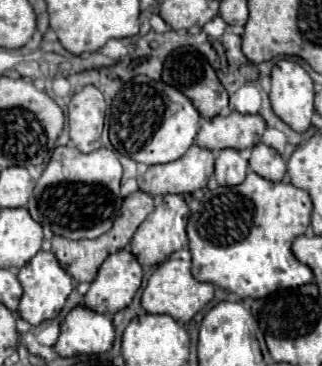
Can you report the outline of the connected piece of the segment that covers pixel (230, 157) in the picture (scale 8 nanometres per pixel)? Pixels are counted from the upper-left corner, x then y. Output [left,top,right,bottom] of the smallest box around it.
[215,149,247,185]

